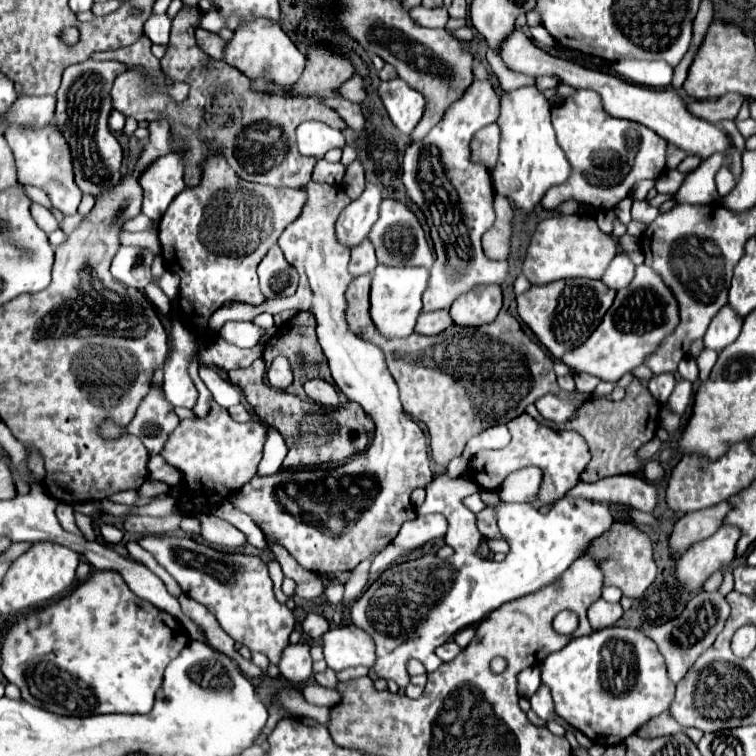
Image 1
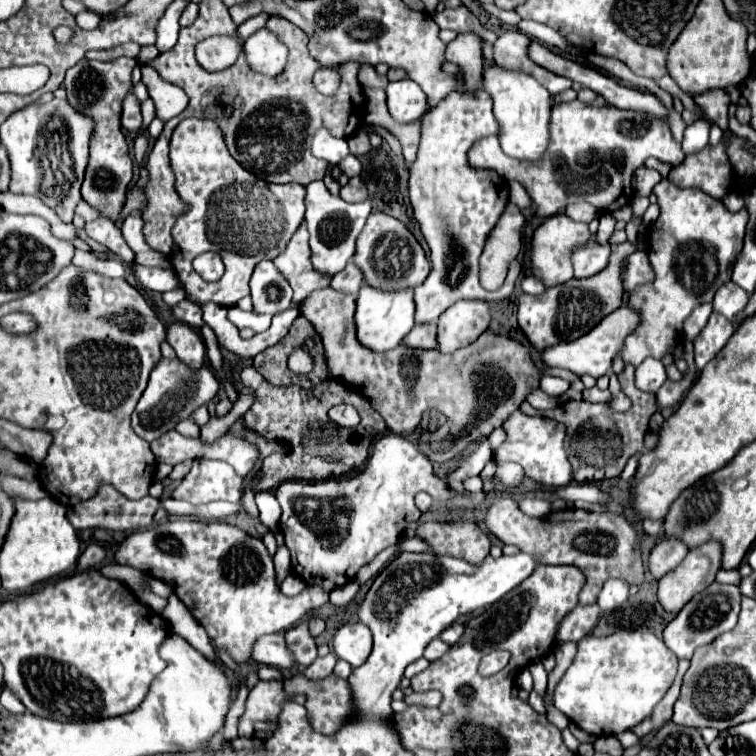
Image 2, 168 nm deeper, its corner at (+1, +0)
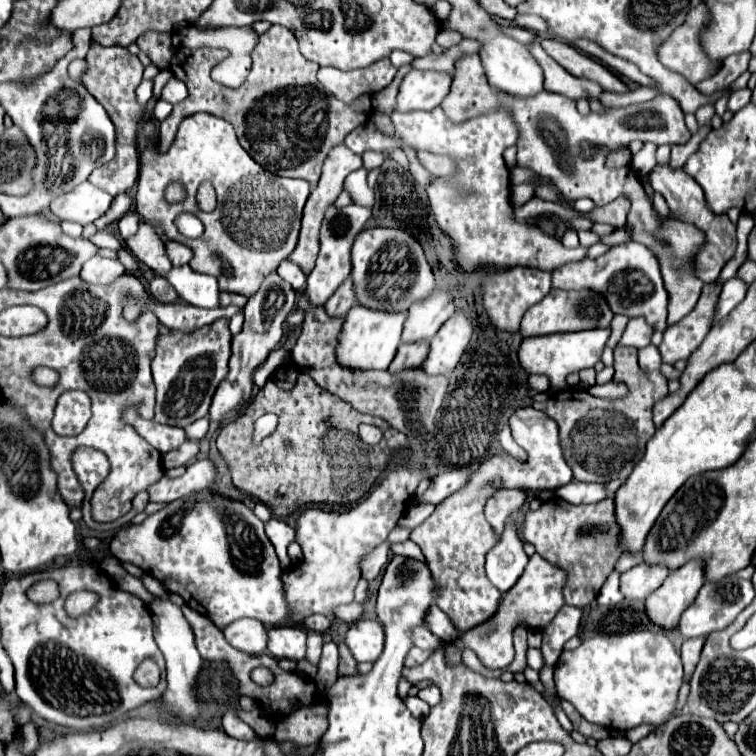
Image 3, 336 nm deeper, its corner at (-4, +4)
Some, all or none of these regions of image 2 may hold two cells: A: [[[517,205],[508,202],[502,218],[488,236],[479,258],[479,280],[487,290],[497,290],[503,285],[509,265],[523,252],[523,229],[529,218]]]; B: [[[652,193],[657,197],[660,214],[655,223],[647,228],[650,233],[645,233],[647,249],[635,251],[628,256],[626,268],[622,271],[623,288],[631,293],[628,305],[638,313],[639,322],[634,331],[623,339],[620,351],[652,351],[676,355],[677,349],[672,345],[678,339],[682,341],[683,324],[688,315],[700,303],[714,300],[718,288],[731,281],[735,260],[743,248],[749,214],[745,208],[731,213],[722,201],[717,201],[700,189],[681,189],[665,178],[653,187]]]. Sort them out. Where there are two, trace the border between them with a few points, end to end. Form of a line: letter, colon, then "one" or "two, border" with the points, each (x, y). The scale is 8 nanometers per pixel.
A: one
B: two, border (647, 249), (647, 257), (654, 277), (646, 285), (639, 285), (631, 293)

